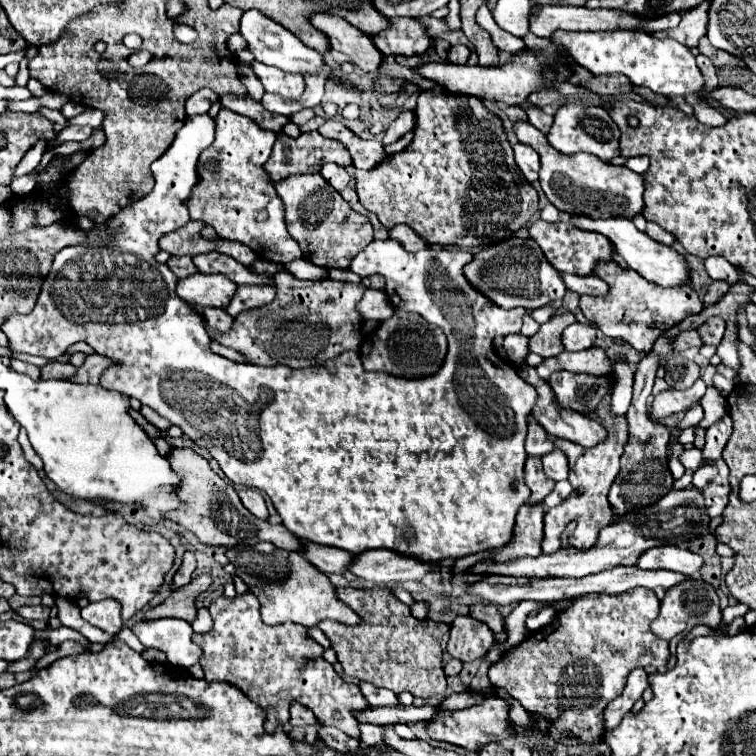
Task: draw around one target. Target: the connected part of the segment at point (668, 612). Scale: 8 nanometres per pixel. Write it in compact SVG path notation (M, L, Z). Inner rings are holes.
M687 579L675 587L671 587L663 601L661 601L661 613L659 617L651 623L651 631L661 637L661 639L673 639L677 635L683 635L691 631L695 625L707 625L707 627L719 627L721 623L721 609L719 609L719 597L711 585L705 581L695 581Z

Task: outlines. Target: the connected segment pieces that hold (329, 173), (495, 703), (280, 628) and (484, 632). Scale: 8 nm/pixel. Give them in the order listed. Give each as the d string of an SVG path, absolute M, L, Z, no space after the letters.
M327 163L327 165L323 165L321 175L323 175L323 179L325 179L335 191L339 191L339 193L347 187L347 183L349 183L349 179L351 179L351 177L347 175L347 171L345 171L343 167L335 165L335 163Z
M487 695L481 703L475 703L463 711L453 711L453 713L437 713L427 721L427 735L433 741L445 741L457 747L463 747L467 751L479 751L483 745L491 741L507 741L513 739L513 725L509 719L509 709L511 703L497 697L497 695Z
M253 593L237 595L235 599L219 597L211 603L209 611L215 623L213 629L205 635L195 633L191 637L203 649L201 665L205 681L227 681L259 703L267 713L265 729L269 733L287 723L289 705L295 699L309 707L321 725L333 725L349 737L359 737L359 721L355 721L353 713L369 705L359 693L359 687L345 683L333 671L333 665L321 657L323 647L305 637L303 625L265 625Z
M457 615L451 625L447 651L451 657L459 661L475 661L475 659L483 659L493 643L495 643L495 635L485 623Z

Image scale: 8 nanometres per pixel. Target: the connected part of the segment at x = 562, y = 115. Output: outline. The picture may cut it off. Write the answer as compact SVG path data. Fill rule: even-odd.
M565 103L557 109L553 115L553 125L547 133L547 141L553 149L565 155L573 153L591 153L599 157L601 161L609 161L619 155L619 127L613 123L609 113L601 105L591 105L591 103Z

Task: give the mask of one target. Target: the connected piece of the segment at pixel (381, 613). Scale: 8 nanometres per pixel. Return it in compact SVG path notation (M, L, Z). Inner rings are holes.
M339 587L335 589L339 601L349 605L359 617L361 623L355 627L347 627L343 635L343 625L317 625L327 639L331 641L331 649L337 653L337 661L343 665L343 671L359 681L369 681L377 687L391 689L393 693L409 691L413 697L429 699L441 695L447 687L445 673L441 667L441 637L445 635L447 625L439 625L433 621L419 621L411 615L409 607L393 597L387 589L351 589Z

